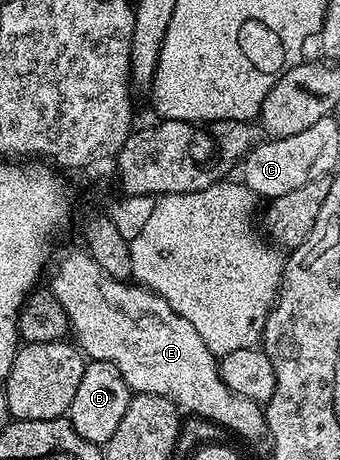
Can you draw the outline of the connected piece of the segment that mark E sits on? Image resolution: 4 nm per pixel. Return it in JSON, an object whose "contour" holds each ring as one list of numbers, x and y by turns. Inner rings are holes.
{"contour":[[83,250,69,253,56,266,49,291,65,306,74,343,84,357,117,366,132,393,163,396,184,413,211,420,228,433,236,432,251,440,264,435,260,401,245,398,225,386,217,358,201,342,201,334,156,292,138,282,109,278]]}

